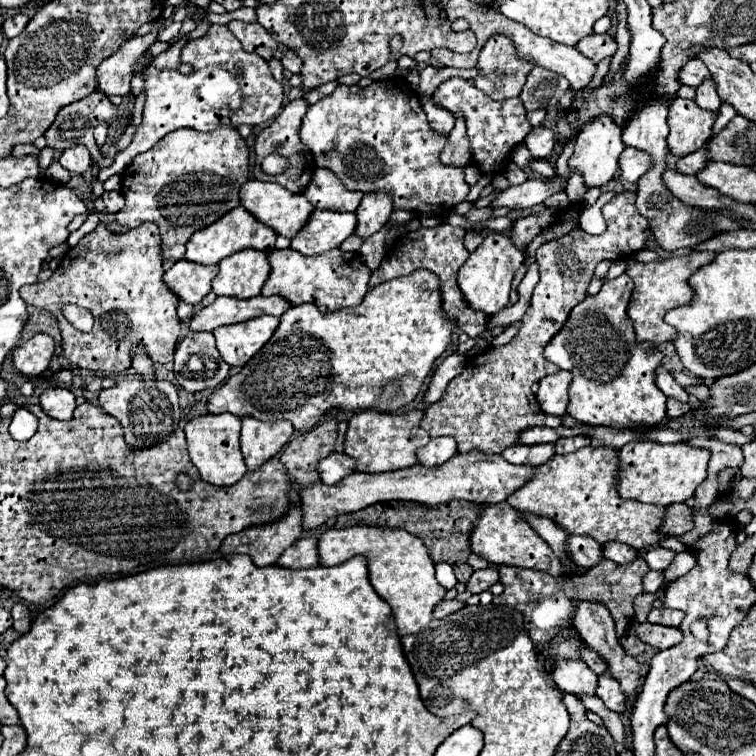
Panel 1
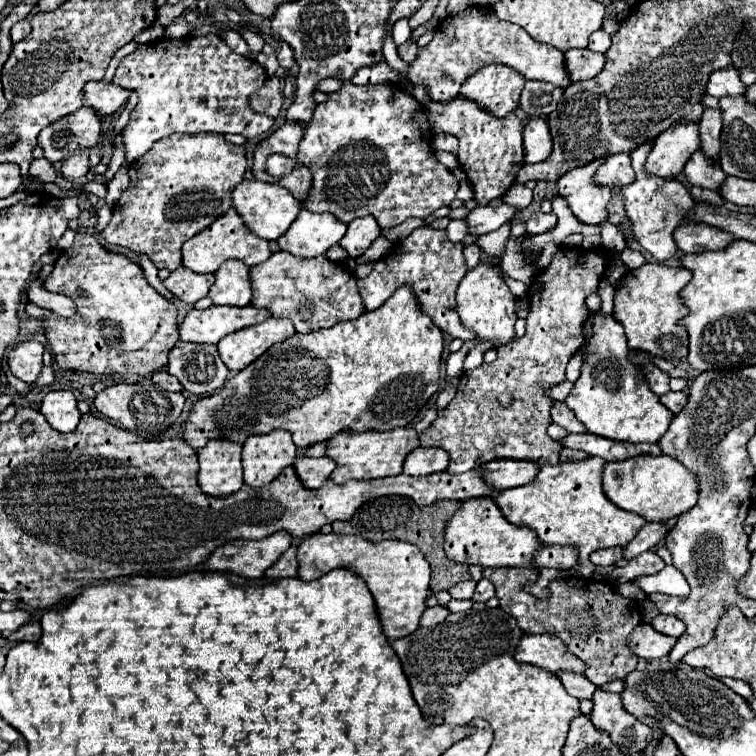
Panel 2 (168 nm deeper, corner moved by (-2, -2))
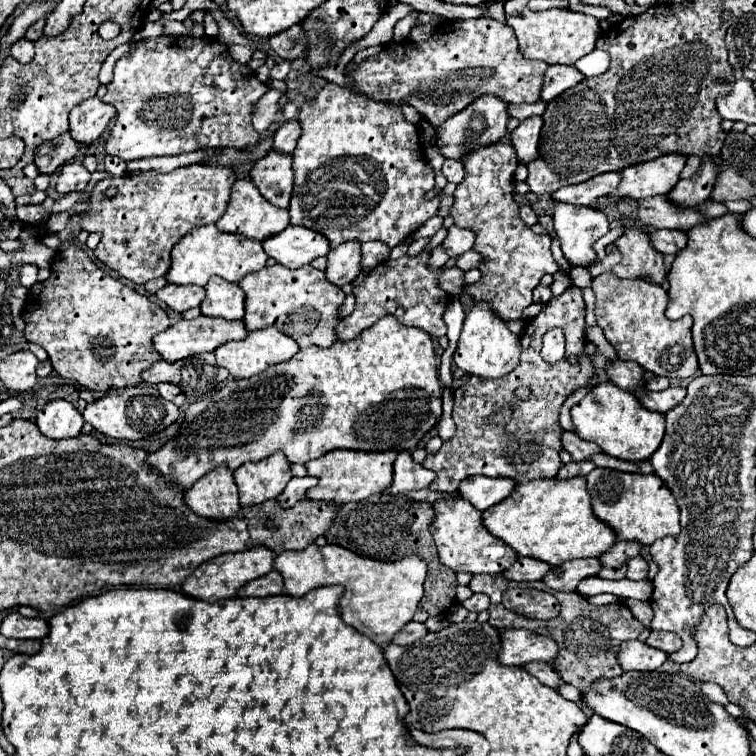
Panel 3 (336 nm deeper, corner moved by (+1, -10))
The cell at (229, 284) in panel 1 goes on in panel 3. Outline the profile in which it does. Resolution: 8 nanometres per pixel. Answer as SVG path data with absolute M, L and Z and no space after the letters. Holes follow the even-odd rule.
M212 277L204 289L206 297L200 303L202 315L228 321L244 317L244 291L236 283L228 283L222 277Z

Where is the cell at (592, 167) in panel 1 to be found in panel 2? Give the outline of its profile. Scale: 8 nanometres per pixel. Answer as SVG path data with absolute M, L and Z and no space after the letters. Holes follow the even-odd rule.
M599 157L583 167L575 167L573 171L567 171L557 183L557 193L567 199L573 215L581 223L599 225L603 219L607 219L611 189L595 183L595 173L605 161L607 157Z

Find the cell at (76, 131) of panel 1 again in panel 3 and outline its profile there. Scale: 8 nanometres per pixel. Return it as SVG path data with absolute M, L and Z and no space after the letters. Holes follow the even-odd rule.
M66 133L66 135L60 135L58 139L54 139L54 143L44 143L42 147L38 147L34 165L38 167L40 173L52 175L58 167L62 167L64 163L74 159L78 151L80 151L80 145L74 143L74 139Z

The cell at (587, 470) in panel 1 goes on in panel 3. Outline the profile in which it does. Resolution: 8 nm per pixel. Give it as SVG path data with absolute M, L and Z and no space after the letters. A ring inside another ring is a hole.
M540 479L514 487L514 493L482 513L484 527L510 545L518 557L534 557L558 567L570 559L600 557L614 545L614 533L594 519L586 479Z

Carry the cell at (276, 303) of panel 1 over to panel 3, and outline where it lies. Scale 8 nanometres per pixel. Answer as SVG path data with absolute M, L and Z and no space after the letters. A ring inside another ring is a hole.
M200 315L192 321L186 321L186 319L180 319L178 323L174 323L172 327L168 327L166 331L154 335L152 339L152 345L154 349L158 351L158 355L168 361L168 363L174 363L174 361L180 361L180 359L186 359L186 357L192 357L192 355L198 355L198 353L208 353L208 351L214 351L214 347L226 343L226 341L238 341L238 339L244 339L246 337L246 327L242 321L226 321L226 319L214 319L214 317L206 317L206 315Z

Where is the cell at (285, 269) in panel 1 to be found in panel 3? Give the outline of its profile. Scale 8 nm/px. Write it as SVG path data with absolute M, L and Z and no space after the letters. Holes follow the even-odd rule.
M274 265L246 275L238 285L246 295L244 323L248 331L274 325L278 331L298 341L300 347L330 347L336 341L334 327L340 321L338 307L346 295L340 287L326 283L324 271L318 271L310 265L300 269Z

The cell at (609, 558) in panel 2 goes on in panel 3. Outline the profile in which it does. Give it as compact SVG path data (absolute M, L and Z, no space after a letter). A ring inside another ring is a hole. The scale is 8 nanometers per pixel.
M574 559L566 561L564 565L552 567L544 575L544 583L554 591L576 591L576 585L592 575L598 575L598 559Z

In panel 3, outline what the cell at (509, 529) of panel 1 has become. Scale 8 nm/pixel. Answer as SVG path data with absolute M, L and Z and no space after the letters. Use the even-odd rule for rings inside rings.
M440 499L434 505L434 521L430 525L430 533L434 537L436 549L438 549L438 557L440 561L450 567L452 571L466 571L466 573L490 573L490 575L498 575L504 569L508 569L518 555L506 545L502 543L498 537L490 535L484 525L482 525L482 513L478 509L472 507L472 503L466 503L464 499Z

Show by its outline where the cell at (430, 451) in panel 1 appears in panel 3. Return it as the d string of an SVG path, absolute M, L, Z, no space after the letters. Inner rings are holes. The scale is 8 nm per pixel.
M400 453L394 461L394 479L390 485L390 493L398 495L404 491L426 489L434 481L434 471L418 465L410 453Z

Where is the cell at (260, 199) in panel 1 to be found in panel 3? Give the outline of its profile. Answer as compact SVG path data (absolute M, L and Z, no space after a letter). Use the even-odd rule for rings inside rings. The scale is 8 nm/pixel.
M238 179L232 187L232 193L230 193L230 201L228 201L228 209L226 213L216 221L216 227L220 231L226 231L226 233L240 233L244 237L250 237L250 239L256 239L256 241L264 241L268 239L270 235L276 235L280 231L284 231L288 227L288 211L286 209L278 209L274 207L270 201L266 201L260 191L256 189L256 185L248 179Z

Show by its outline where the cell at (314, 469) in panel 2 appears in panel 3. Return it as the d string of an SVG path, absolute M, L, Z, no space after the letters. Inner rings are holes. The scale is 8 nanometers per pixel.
M306 475L306 477L292 477L292 479L288 481L286 489L276 497L276 501L278 501L284 509L294 507L298 501L304 499L306 491L308 491L310 487L314 487L316 483L318 483L318 479L308 477L308 475Z

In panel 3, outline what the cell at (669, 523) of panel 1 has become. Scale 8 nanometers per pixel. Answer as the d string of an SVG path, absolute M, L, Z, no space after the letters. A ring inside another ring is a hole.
M614 543L604 555L600 555L600 571L598 577L608 580L619 580L626 573L626 561L640 555L642 547L634 547L634 543Z

